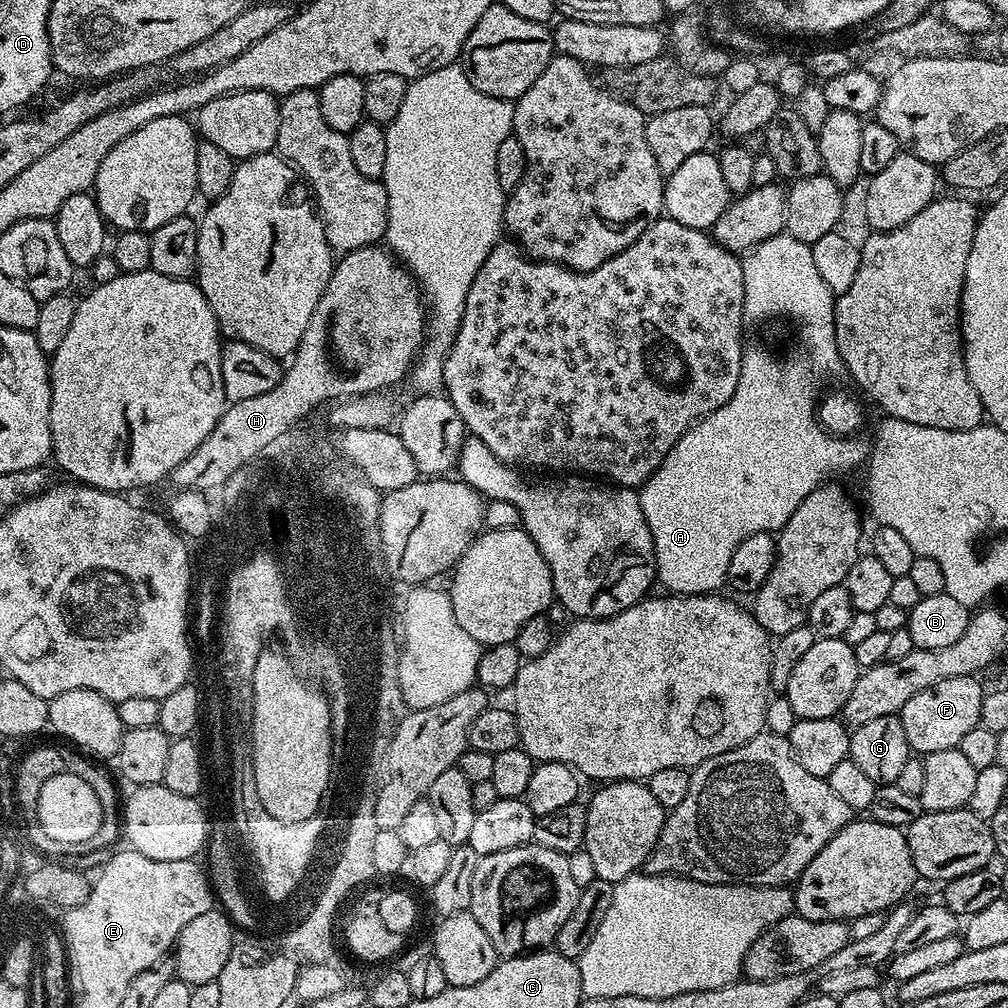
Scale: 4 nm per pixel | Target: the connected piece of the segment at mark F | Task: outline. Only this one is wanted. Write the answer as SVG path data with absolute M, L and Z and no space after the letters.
M976 676L946 678L919 694L914 694L898 713L902 730L906 730L906 742L916 754L927 754L934 750L950 750L960 747L962 737L977 728L982 714L982 698L985 685L979 684Z

